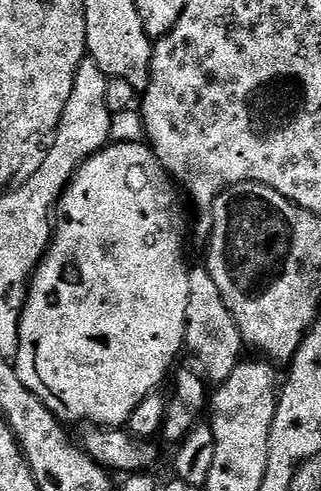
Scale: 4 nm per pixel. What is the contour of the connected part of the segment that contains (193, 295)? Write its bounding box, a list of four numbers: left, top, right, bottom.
[184,266,243,386]

